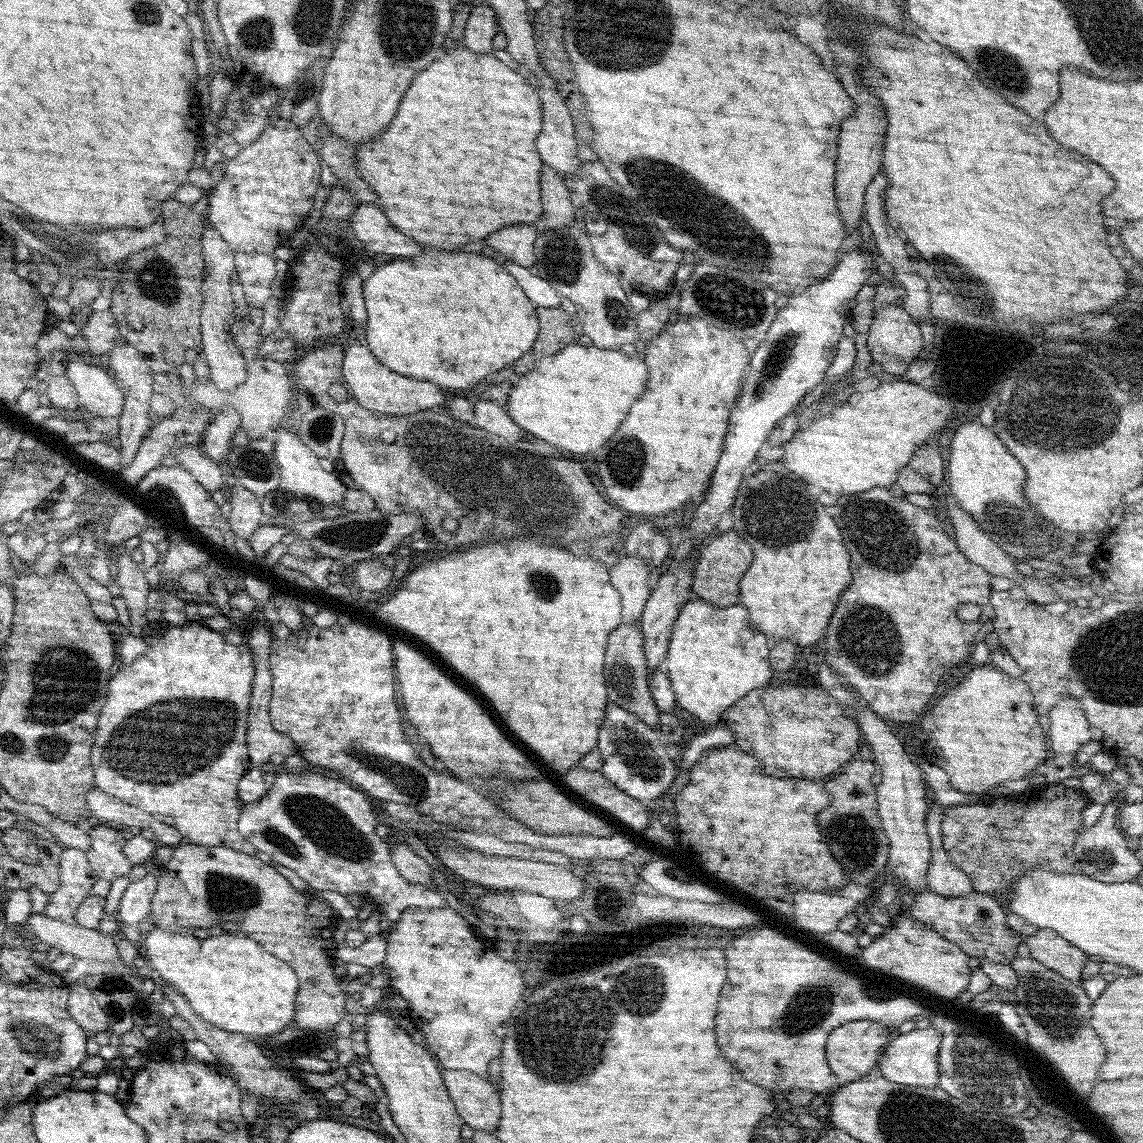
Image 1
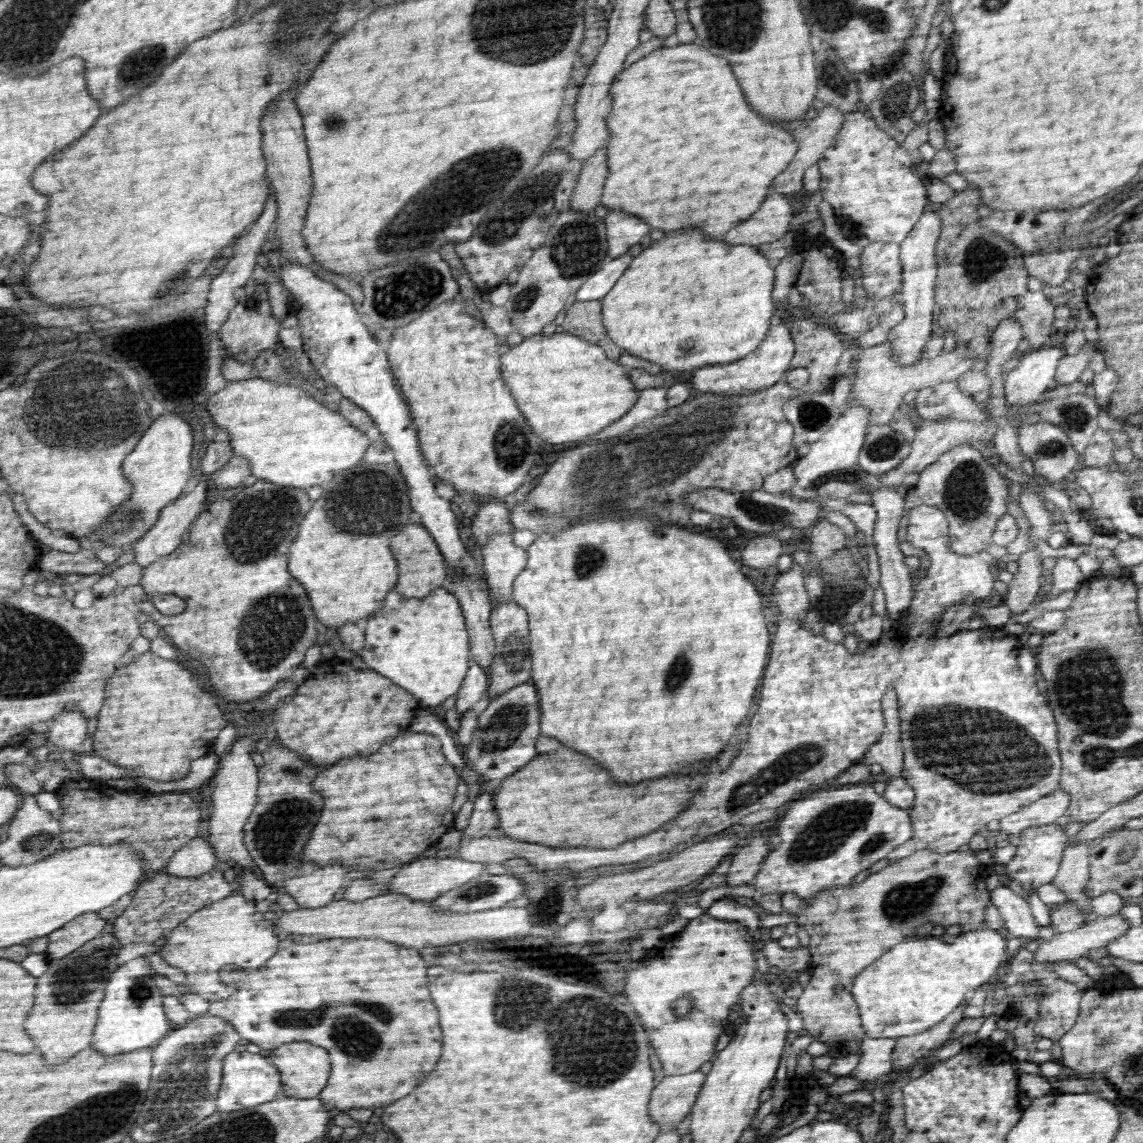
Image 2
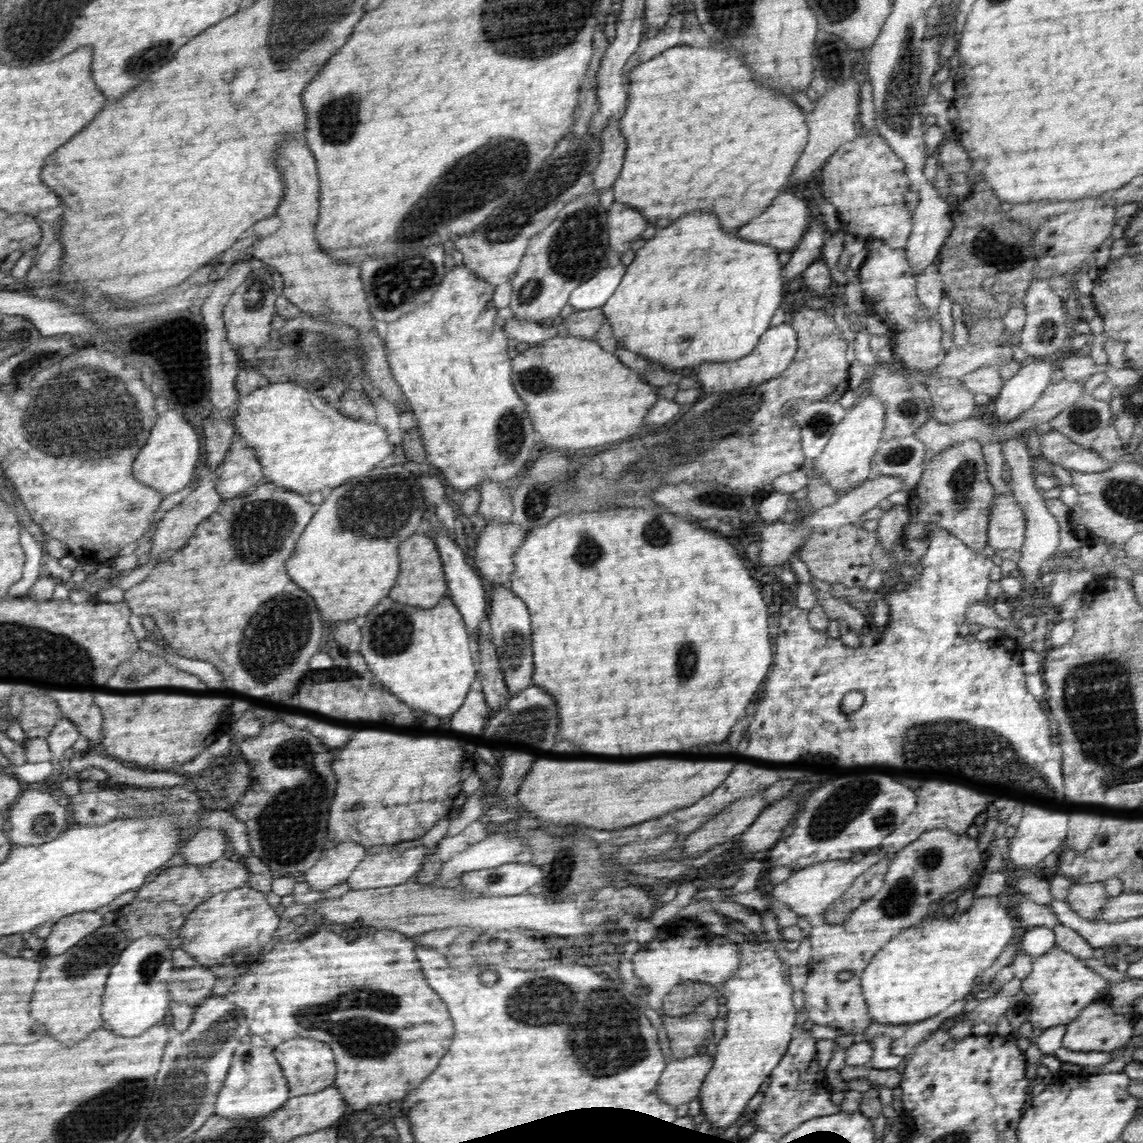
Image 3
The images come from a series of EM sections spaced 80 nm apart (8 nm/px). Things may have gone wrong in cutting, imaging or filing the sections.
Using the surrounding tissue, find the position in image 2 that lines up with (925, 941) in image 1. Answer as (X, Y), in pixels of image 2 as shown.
(203, 920)

